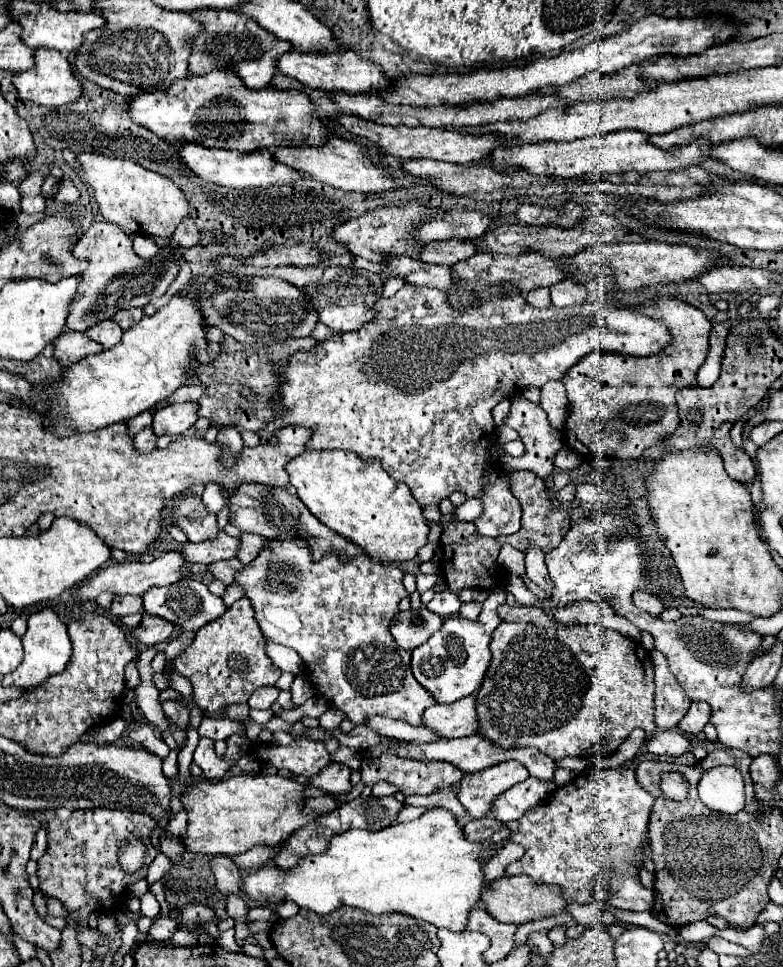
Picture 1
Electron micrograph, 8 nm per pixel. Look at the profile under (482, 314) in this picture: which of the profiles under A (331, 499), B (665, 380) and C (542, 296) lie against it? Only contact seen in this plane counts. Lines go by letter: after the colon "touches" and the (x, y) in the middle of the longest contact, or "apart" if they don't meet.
A: touches (373, 462)
B: touches (628, 354)
C: touches (533, 306)

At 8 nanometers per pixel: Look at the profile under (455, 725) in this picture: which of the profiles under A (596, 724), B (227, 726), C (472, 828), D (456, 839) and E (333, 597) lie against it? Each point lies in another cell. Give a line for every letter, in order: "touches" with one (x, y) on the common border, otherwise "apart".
A: touches (476, 712)
B: apart
C: apart
D: apart
E: touches (425, 710)

